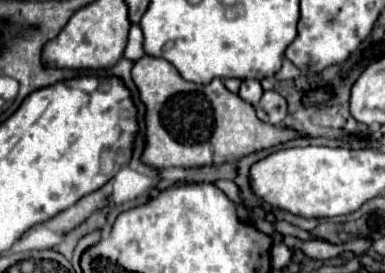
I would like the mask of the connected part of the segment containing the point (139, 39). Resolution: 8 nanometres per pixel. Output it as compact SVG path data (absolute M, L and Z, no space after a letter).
M133 24L131 26L131 30L129 30L129 42L127 42L127 48L125 48L125 58L129 58L129 60L139 60L143 54L145 54L145 50L143 50L143 34L141 34L141 26L139 24Z

